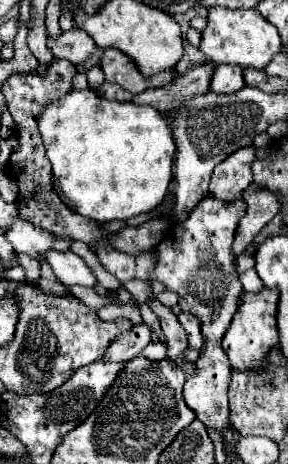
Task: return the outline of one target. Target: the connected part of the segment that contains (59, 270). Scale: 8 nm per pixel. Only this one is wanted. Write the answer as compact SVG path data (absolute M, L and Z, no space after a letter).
M48 252L48 264L52 266L58 280L62 280L66 286L80 284L80 286L94 286L96 278L84 264L84 260L72 252Z

